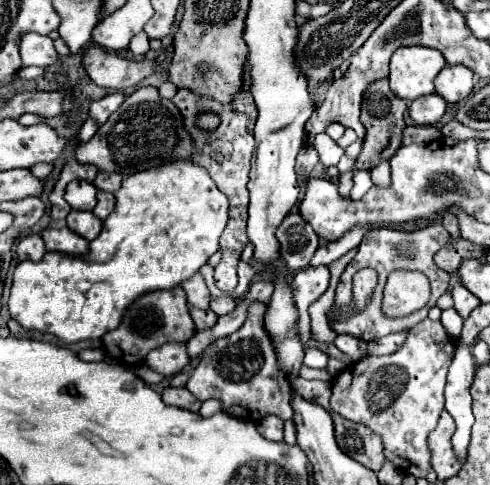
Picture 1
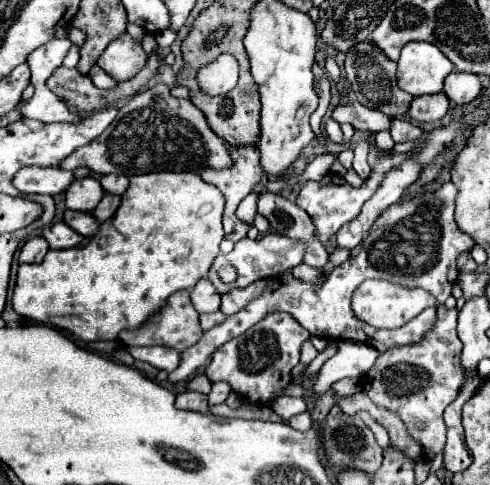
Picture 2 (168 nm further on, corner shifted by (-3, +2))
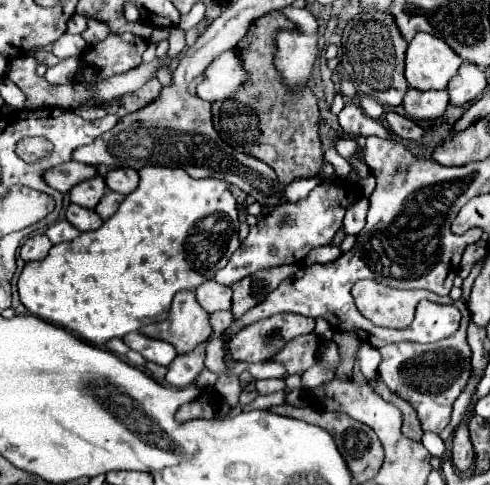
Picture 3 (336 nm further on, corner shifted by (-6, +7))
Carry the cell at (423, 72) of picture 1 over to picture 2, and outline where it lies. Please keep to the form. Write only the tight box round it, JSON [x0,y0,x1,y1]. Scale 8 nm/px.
[397,41,453,97]

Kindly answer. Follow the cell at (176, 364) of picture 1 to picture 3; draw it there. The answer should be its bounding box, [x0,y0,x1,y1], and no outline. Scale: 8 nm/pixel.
[124,332,176,366]

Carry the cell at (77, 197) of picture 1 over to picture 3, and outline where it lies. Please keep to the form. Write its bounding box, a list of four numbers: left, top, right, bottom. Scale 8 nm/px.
[70,176,106,208]

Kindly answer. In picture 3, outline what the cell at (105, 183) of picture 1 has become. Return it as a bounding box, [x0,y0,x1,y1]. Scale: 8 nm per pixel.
[104,168,138,194]

